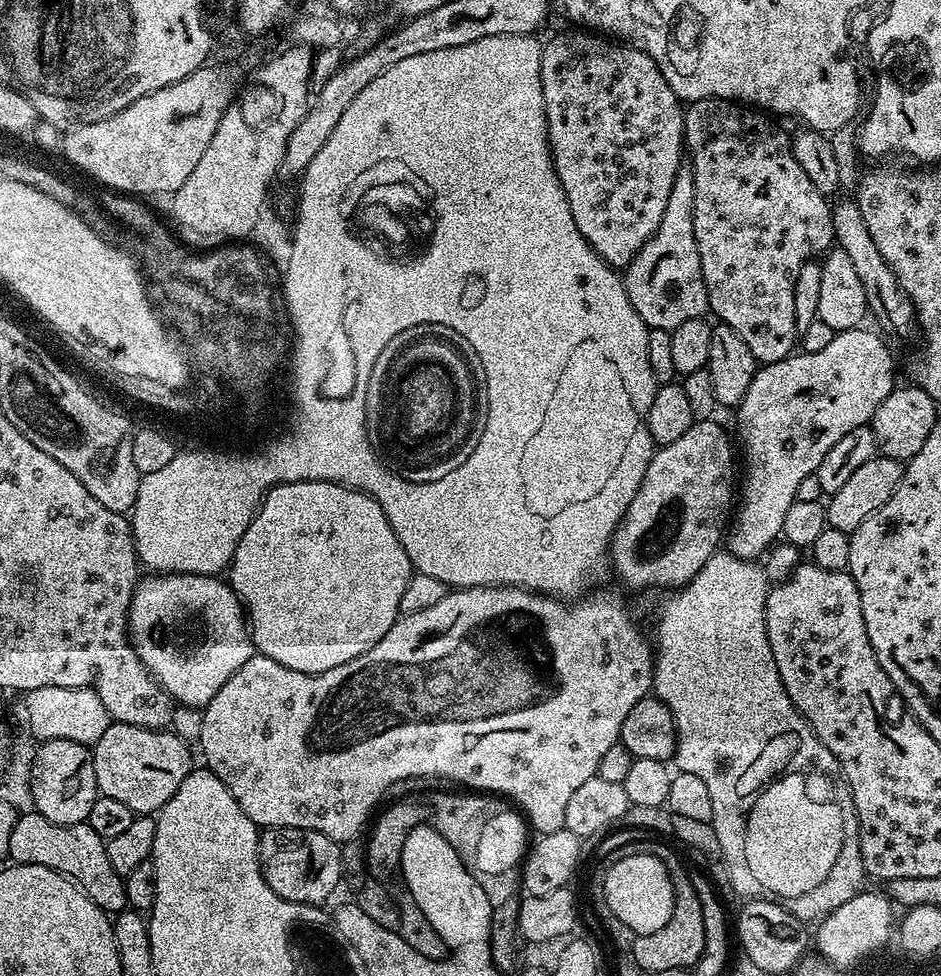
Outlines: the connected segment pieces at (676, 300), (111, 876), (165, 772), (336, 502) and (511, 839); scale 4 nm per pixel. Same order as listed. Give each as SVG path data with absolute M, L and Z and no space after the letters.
M681 167L680 173L674 178L674 186L670 190L670 202L666 202L666 214L662 214L662 222L658 230L645 242L644 248L635 260L623 269L622 279L630 302L634 302L634 310L638 310L638 314L649 328L671 330L682 326L682 322L701 319L709 311L708 291L706 282L702 278L698 242L694 238L694 178L691 167Z
M21 811L18 822L14 822L14 830L10 833L8 860L12 864L46 866L75 880L81 890L104 912L115 914L128 908L124 877L118 874L118 870L114 870L114 866L110 866L107 843L98 834L94 834L94 830L86 822L55 824L38 811Z
M112 722L109 723L106 734L102 734L102 738L98 738L98 742L91 745L90 751L99 795L114 798L117 802L130 806L130 810L137 814L159 813L160 807L176 793L178 786L182 786L182 782L194 767L193 749L185 740L178 738L175 732L163 728L150 730L142 726Z
M303 480L293 484L277 484L268 489L265 497L256 509L256 516L250 522L246 534L236 543L236 553L232 555L230 565L230 583L236 595L246 605L246 616L250 621L253 649L266 658L274 658L274 662L282 662L290 670L298 670L302 674L318 674L326 670L334 670L334 666L342 666L370 650L384 637L386 630L394 626L401 615L400 603L402 590L406 590L406 582L414 575L414 569L406 550L402 550L402 542L398 542L394 529L382 514L382 506L364 492L356 492L352 488L344 488L340 484L331 484L321 480Z
M448 790L448 800L440 804L440 823L435 828L444 835L446 842L450 842L450 846L454 846L458 858L462 858L466 870L474 874L474 882L486 890L486 898L490 898L492 905L517 895L522 884L522 861L529 843L530 828L525 817L511 803L505 802L499 795L479 790Z

